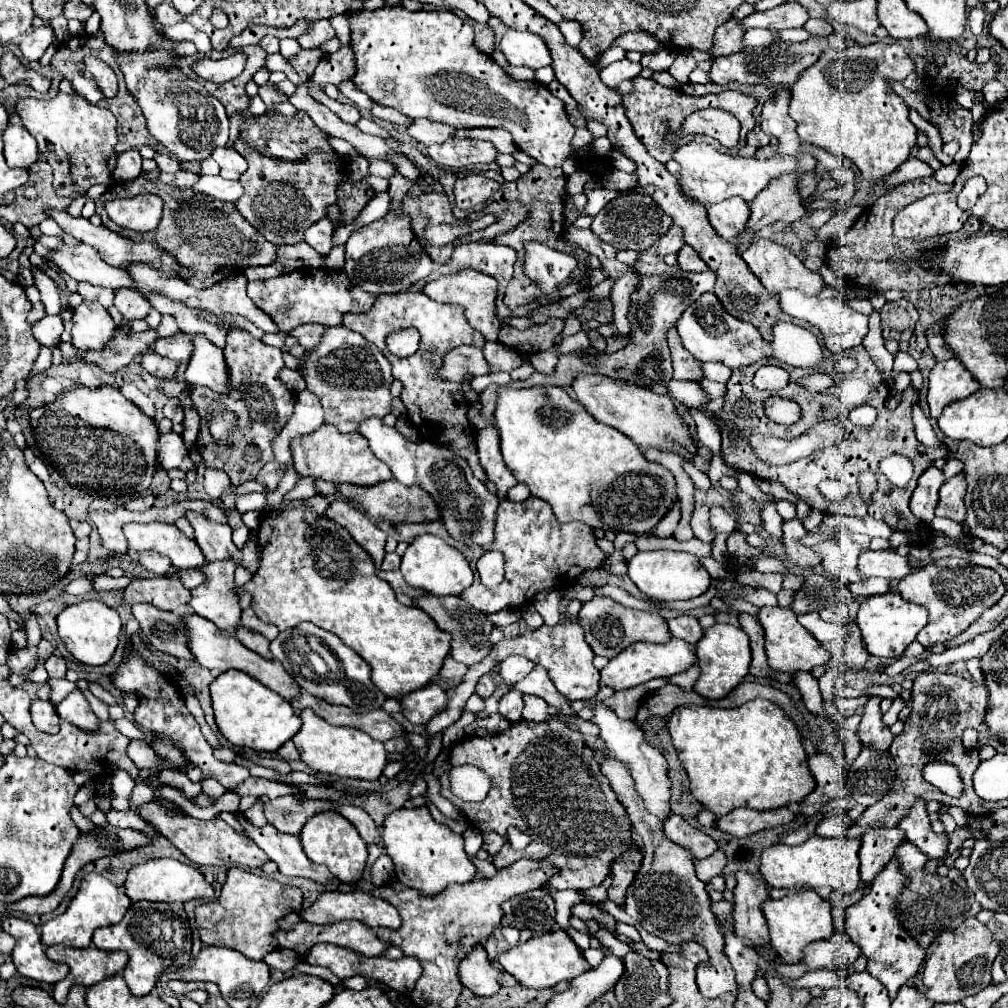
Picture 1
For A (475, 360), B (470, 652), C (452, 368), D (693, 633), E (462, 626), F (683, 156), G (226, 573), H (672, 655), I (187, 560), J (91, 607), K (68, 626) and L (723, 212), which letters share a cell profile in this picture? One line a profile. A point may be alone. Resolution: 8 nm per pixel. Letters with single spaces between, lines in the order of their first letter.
A C
B E
D
F
G
H
I
J K
L

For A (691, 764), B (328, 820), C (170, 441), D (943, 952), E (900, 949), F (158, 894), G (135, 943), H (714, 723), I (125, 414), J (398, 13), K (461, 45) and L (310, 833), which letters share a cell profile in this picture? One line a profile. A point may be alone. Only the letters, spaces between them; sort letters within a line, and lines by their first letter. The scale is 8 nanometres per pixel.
A H
B L
C
D
E
F
G
I
J K

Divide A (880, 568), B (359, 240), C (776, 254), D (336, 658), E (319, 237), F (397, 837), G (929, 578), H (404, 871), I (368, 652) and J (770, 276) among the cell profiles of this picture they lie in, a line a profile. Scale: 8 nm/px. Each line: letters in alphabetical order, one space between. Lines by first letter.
A
B
C J
D
E
F H
G
I

